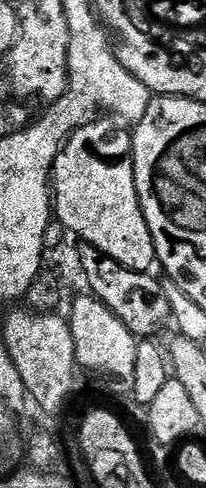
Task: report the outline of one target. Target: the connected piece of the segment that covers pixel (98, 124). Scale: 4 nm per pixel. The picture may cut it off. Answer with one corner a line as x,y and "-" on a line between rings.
99,116
71,134
69,140
59,149
58,159
54,161
52,194
53,213
73,237
75,234
78,240
92,244
92,248
100,248
104,256
112,256
112,260
116,260
116,264
124,264
124,268
147,272
155,269
152,232
148,232
148,220
144,220
144,212
140,208
136,192
132,134
125,125
119,124
113,117

